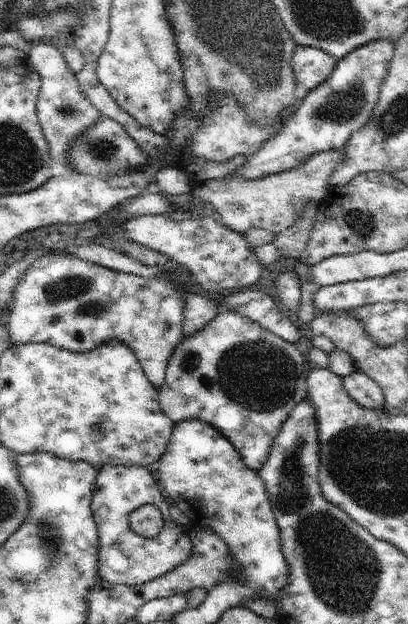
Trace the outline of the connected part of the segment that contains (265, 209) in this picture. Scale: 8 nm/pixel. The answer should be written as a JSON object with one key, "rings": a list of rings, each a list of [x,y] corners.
{"rings":[[[338,150],[314,154],[302,167],[262,179],[230,177],[208,179],[206,183],[194,186],[196,197],[204,199],[214,211],[215,217],[227,228],[243,234],[252,228],[262,228],[273,234],[289,228],[307,206],[308,202],[320,201],[330,186],[330,176],[345,161],[345,153]]]}

